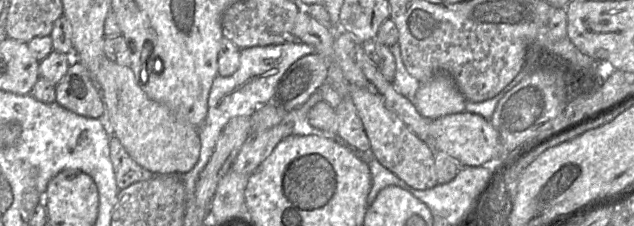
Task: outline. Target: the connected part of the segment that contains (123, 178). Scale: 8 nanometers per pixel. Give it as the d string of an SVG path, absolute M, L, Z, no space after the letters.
M111 136L110 139L110 159L115 174L116 184L119 190L124 190L125 188L139 181L149 180L153 178L155 175L163 175L163 174L154 174L149 170L146 170L142 168L140 165L138 165L126 152L120 141L113 136Z

